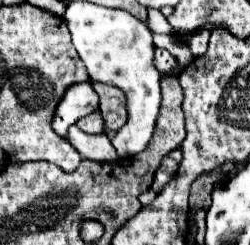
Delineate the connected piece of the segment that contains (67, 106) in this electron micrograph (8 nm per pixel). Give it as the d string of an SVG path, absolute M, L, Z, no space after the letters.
M91 82L71 84L71 88L67 88L67 92L63 94L63 100L59 100L59 108L55 108L55 116L51 120L53 132L67 140L67 128L79 118L91 114L97 106L99 96L93 90Z

